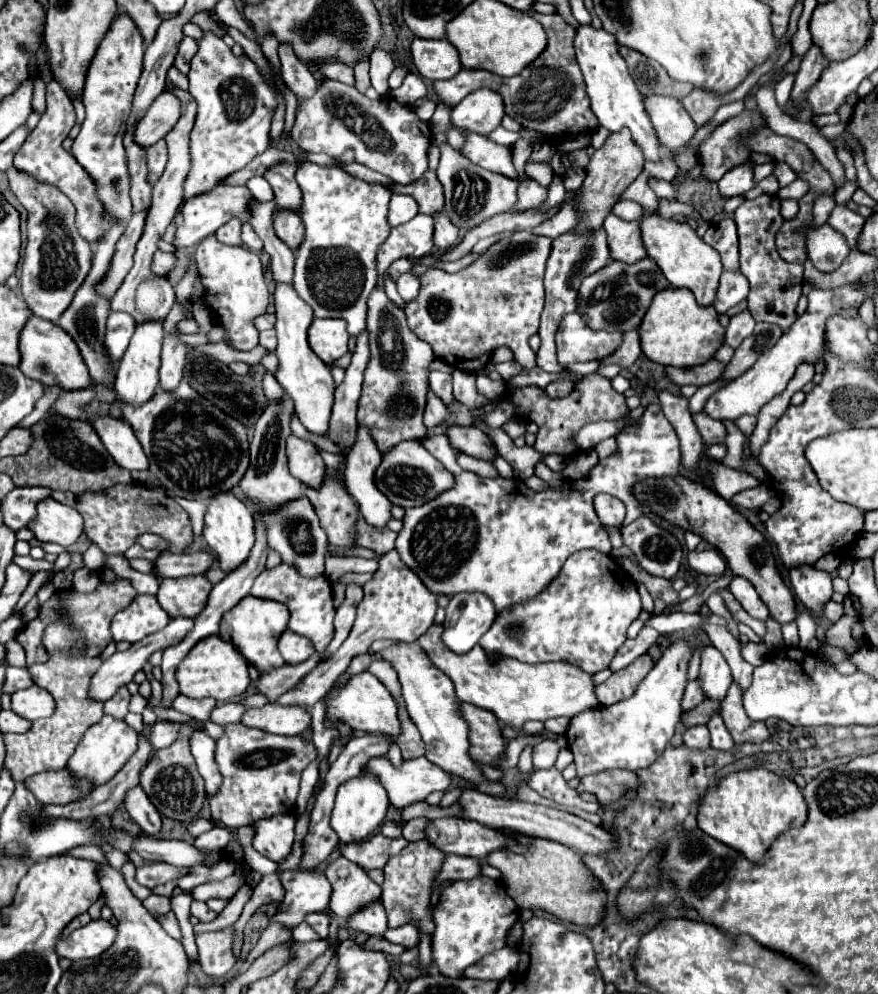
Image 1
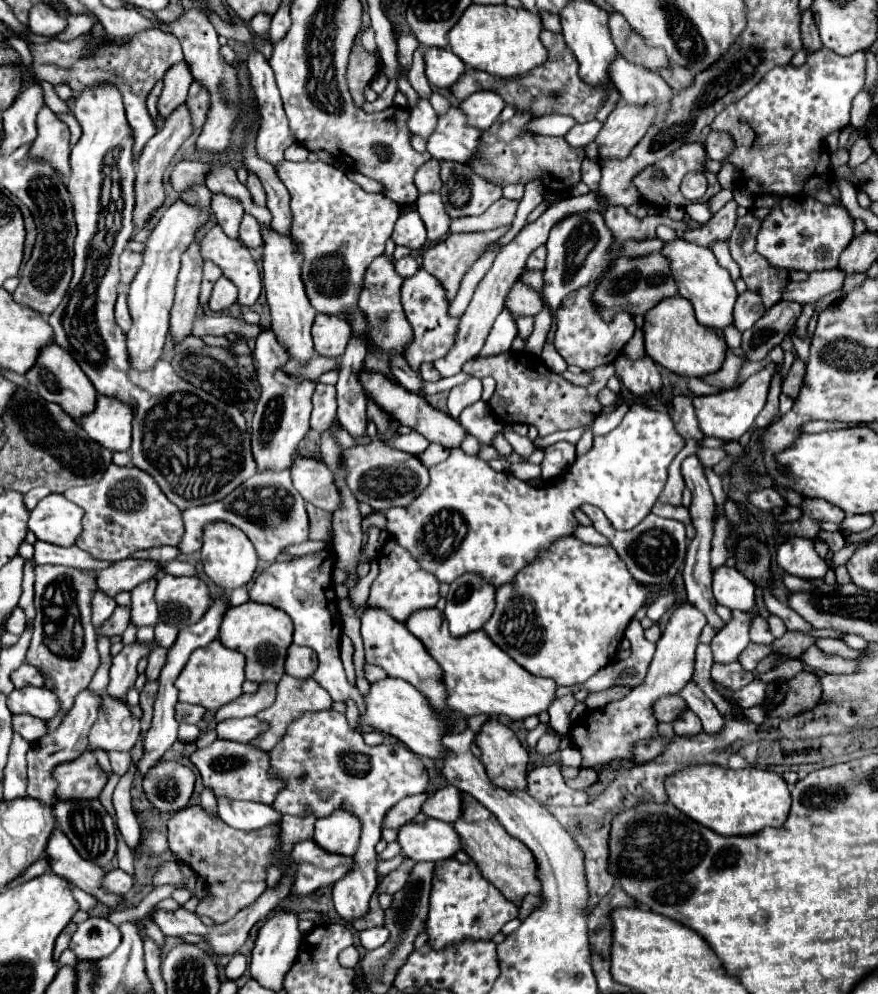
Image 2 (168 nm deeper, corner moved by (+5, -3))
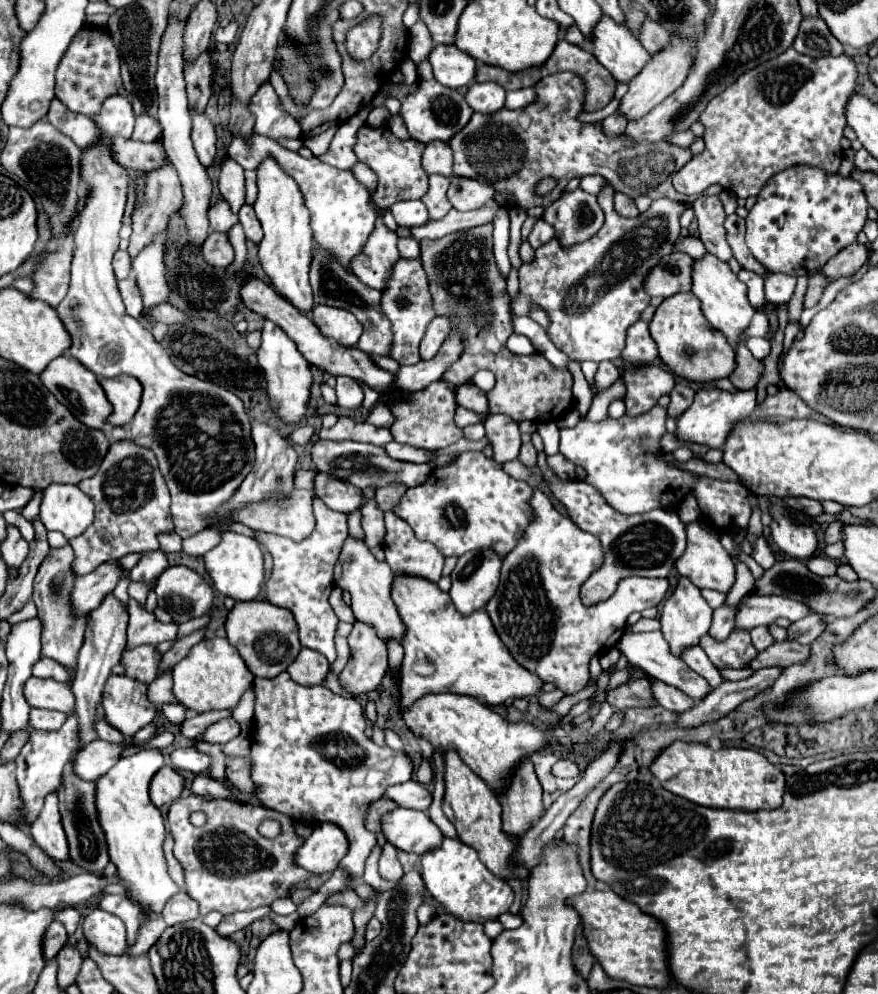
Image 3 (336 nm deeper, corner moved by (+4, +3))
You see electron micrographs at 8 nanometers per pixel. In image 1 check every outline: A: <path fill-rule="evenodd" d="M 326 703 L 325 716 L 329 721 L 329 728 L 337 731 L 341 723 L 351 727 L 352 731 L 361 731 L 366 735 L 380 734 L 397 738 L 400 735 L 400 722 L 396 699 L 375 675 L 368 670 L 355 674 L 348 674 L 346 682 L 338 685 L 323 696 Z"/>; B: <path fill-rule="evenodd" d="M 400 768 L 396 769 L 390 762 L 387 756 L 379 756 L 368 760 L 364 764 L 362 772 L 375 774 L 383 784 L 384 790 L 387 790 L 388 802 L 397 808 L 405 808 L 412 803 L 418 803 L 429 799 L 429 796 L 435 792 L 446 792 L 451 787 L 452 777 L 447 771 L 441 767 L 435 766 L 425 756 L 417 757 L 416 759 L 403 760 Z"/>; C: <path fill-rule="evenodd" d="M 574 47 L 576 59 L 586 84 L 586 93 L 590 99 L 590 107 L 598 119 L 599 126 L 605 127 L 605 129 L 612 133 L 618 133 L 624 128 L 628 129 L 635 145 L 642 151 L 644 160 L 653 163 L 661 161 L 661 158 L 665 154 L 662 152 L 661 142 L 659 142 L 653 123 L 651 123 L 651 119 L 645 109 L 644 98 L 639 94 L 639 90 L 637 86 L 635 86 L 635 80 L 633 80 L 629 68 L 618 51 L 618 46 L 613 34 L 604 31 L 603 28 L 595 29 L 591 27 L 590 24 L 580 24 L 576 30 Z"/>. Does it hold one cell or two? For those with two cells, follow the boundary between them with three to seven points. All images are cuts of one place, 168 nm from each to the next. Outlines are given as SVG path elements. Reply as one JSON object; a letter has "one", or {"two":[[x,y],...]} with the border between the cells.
{"A":"one","B":"one","C":"one"}

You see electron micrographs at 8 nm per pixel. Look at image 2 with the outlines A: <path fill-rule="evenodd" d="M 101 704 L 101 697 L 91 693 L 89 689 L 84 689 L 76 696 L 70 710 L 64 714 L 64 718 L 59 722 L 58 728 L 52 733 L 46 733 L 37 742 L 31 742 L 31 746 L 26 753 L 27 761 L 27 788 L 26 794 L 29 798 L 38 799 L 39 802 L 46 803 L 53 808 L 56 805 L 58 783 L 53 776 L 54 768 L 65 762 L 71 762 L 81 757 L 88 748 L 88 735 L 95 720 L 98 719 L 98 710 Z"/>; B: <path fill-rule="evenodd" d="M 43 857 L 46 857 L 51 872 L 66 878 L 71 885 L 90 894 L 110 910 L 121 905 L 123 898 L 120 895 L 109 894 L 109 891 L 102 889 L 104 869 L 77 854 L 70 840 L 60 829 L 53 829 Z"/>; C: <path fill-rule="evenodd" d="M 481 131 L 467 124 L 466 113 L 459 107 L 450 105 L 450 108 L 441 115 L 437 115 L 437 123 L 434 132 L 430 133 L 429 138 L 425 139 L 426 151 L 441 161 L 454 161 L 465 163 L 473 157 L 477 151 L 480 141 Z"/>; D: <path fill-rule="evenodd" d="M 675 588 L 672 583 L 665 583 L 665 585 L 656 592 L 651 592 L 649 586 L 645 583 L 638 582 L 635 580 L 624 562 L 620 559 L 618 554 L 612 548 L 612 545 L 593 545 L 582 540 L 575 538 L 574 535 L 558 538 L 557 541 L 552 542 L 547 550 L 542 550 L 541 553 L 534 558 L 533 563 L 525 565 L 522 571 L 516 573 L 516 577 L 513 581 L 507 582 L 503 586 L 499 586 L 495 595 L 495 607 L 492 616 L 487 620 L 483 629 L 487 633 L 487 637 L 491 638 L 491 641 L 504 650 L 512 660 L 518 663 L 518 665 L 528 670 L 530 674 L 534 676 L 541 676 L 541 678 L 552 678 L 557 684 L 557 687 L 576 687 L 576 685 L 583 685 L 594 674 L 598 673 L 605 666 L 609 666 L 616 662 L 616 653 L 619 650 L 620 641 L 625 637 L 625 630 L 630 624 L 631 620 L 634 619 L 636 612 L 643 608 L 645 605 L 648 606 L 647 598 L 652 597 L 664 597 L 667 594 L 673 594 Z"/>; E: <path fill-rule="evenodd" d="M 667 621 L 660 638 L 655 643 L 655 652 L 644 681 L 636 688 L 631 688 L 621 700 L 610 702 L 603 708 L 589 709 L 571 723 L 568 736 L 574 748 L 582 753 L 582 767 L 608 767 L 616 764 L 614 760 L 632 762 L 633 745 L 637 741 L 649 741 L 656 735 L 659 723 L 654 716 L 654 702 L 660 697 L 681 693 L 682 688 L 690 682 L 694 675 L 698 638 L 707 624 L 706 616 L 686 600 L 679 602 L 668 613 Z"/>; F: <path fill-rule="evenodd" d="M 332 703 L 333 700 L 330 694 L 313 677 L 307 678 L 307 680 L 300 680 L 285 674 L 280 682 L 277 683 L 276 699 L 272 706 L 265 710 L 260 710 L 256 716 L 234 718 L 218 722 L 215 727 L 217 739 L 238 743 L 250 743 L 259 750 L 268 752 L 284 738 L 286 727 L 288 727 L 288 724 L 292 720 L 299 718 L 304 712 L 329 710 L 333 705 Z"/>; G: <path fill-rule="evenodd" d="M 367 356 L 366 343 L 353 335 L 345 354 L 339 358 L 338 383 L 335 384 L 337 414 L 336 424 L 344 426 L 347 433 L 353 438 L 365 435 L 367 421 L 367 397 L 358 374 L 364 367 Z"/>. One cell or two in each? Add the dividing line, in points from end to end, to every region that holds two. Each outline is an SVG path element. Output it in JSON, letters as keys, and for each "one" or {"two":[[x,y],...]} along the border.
{"A":"one","B":"one","C":"one","D":"one","E":"one","F":{"two":[[256,715],[261,721],[265,721],[268,726],[248,742]]},"G":"one"}

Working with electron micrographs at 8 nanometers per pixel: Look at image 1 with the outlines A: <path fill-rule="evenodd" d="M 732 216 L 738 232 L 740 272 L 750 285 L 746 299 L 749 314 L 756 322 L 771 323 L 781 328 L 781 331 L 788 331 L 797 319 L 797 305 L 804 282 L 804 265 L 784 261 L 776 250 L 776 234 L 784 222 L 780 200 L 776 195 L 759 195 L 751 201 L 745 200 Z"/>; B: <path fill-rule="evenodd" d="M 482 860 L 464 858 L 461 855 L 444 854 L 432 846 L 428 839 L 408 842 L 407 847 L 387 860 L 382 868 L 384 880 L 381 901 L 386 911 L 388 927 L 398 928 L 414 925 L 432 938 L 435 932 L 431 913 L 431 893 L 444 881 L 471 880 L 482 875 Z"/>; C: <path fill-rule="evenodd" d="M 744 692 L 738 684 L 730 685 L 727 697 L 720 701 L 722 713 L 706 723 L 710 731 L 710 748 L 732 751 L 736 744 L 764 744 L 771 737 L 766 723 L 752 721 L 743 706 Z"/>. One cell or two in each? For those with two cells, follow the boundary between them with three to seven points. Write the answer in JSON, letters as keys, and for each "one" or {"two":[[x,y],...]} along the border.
{"A":"one","B":{"two":[[446,854],[435,875],[431,887],[432,890]]},"C":{"two":[[720,715],[724,727],[735,744]]}}

